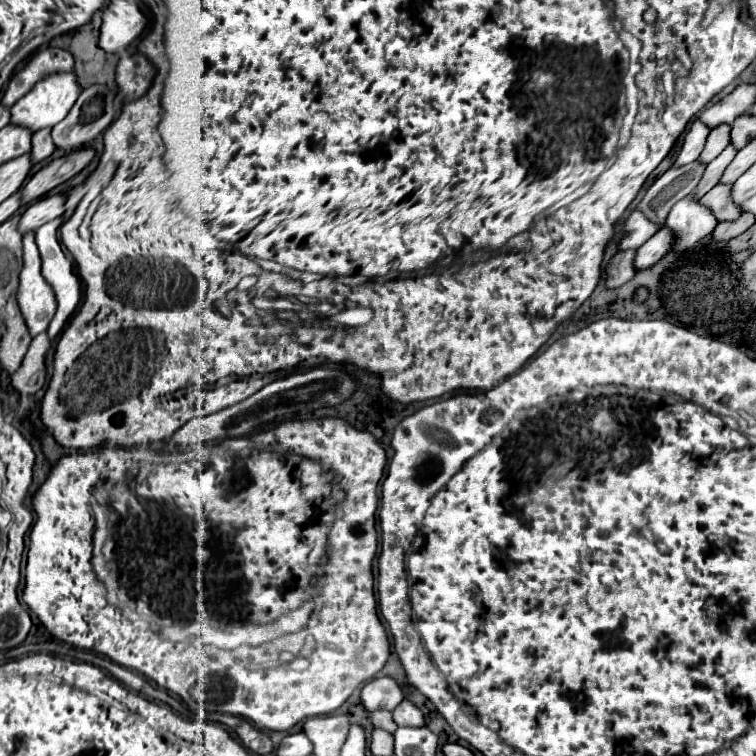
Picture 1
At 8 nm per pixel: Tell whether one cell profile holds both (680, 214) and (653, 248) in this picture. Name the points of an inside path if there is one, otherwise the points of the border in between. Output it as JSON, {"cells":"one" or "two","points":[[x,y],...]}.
{"cells":"two","points":[[664,225],[667,225],[668,229],[671,229],[672,233],[674,233],[674,235],[677,237],[676,243],[673,244],[673,252]]}

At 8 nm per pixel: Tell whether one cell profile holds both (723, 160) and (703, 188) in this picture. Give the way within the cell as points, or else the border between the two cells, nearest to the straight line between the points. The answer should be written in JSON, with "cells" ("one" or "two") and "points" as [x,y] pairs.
{"cells":"one","points":[[713,174]]}

